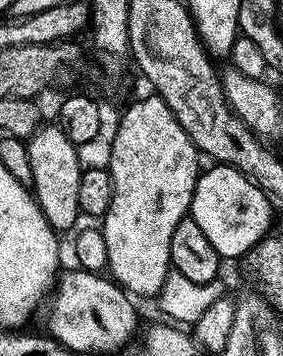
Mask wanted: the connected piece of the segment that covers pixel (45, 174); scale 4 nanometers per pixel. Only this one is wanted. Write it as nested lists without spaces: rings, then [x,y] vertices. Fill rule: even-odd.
[[[43,124],[38,131],[26,142],[28,160],[32,160],[32,193],[38,201],[42,215],[56,232],[73,231],[79,225],[80,219],[80,176],[84,162],[78,159],[79,147],[68,140],[62,127],[57,124]],[[74,226],[74,227],[73,227]]]

